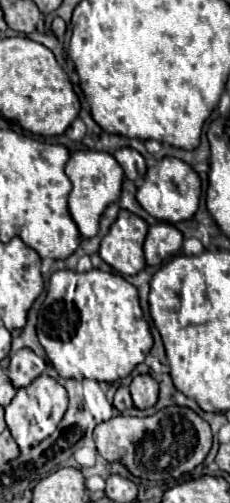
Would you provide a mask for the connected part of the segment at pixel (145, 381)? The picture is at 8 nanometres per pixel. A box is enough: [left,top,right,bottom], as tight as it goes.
[130,375,158,409]

